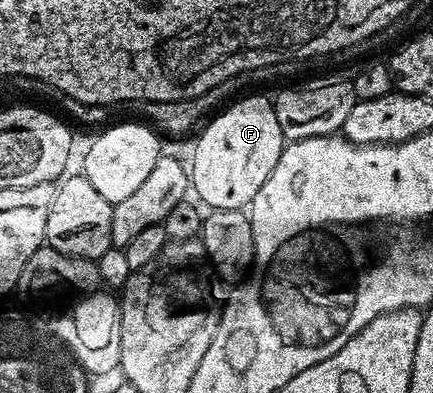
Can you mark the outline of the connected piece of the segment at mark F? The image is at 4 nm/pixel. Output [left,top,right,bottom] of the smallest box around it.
[188,96,284,211]

